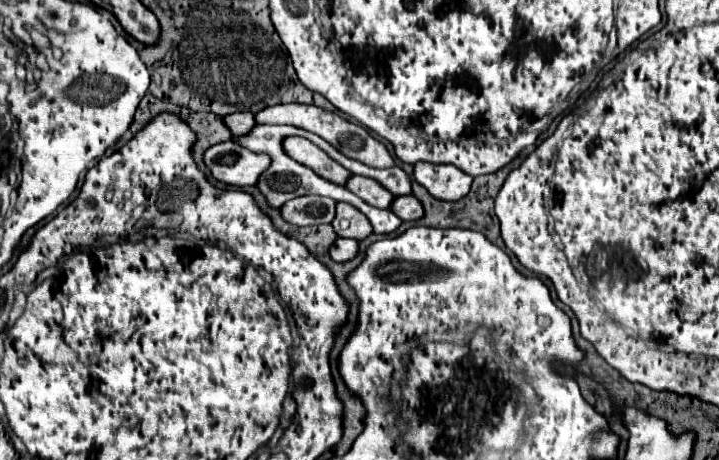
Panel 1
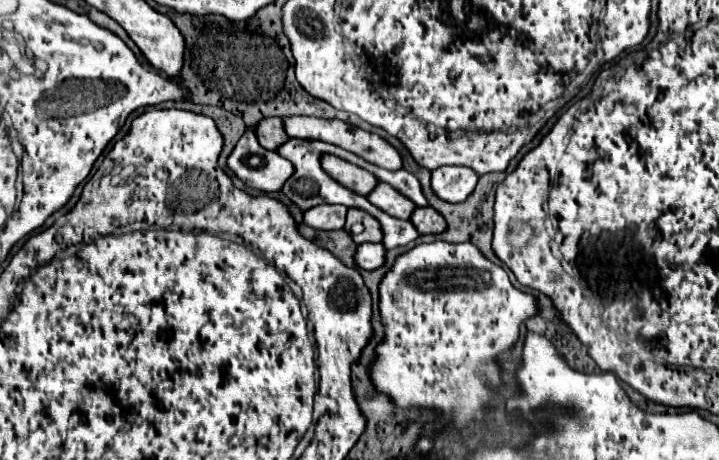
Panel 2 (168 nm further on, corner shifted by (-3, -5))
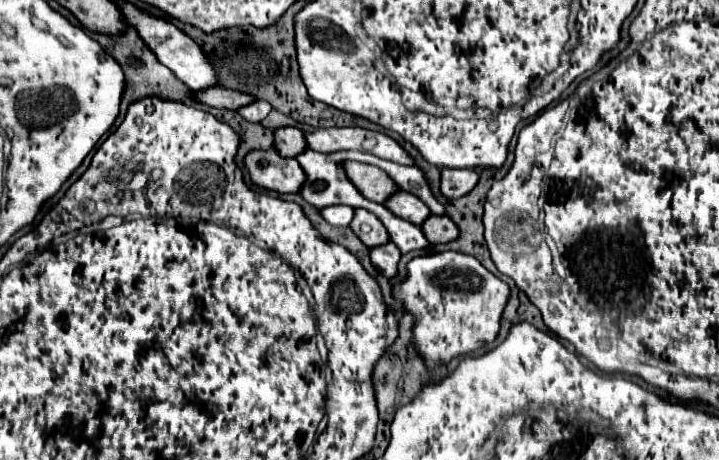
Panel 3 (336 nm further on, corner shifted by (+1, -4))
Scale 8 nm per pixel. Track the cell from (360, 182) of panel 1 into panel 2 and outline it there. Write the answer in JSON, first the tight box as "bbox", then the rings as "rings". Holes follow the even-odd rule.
{"bbox":[368,183,416,221],"rings":[[[378,183],[378,187],[368,195],[368,201],[378,209],[386,211],[388,215],[406,221],[412,217],[412,209],[416,209],[416,203],[406,199],[400,191],[396,191],[388,183]]]}

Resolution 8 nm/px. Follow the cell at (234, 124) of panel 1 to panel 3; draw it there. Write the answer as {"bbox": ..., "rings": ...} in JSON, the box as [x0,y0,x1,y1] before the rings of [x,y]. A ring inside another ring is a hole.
{"bbox":[274,126,306,158],"rings":[[[282,126],[282,128],[274,130],[274,150],[280,156],[294,158],[304,148],[306,148],[306,142],[304,142],[302,130],[290,128],[290,126]]]}

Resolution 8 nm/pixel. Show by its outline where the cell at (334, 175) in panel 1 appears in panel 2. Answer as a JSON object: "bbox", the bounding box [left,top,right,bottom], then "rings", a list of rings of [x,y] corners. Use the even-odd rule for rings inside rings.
{"bbox":[322,155,378,197],"rings":[[[324,155],[322,157],[322,167],[338,183],[342,183],[344,187],[348,187],[348,189],[352,189],[352,191],[356,191],[358,195],[364,195],[364,197],[370,195],[372,189],[378,185],[378,179],[370,171],[366,171],[358,165],[352,165],[344,159],[338,159],[334,155]]]}

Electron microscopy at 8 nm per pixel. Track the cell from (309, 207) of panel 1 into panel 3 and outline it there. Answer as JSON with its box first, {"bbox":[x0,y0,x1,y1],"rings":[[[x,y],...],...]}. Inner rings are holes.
{"bbox":[320,206,354,226],"rings":[[[328,206],[320,210],[320,216],[332,226],[348,226],[354,216],[354,208],[352,206]]]}

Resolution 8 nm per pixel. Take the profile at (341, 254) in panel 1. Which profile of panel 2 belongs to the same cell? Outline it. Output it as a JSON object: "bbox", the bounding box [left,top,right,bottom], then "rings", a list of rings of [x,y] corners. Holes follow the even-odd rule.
{"bbox":[356,243,386,271],"rings":[[[382,243],[358,245],[356,263],[360,269],[368,269],[368,271],[382,267],[386,263],[386,247]]]}

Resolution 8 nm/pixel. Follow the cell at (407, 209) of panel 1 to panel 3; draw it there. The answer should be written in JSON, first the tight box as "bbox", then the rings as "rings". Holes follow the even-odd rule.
{"bbox":[420,214,458,244],"rings":[[[430,214],[430,218],[420,226],[424,236],[428,238],[430,244],[444,244],[444,242],[452,242],[458,234],[456,224],[448,218],[448,216],[434,216]]]}

